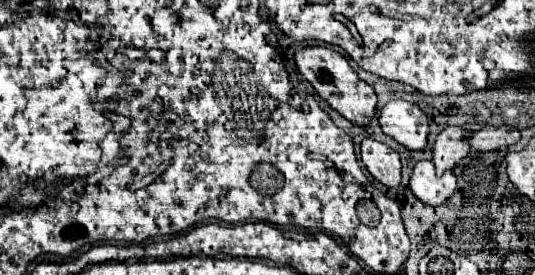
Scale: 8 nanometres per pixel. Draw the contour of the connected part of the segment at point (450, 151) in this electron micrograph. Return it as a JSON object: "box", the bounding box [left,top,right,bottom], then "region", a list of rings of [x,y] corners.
{"box":[434,127,470,175],"region":[[[446,127],[444,131],[438,133],[436,141],[434,141],[434,165],[436,165],[436,173],[442,175],[444,171],[452,169],[462,157],[468,155],[470,145],[466,143],[466,139],[470,137],[470,131],[464,131],[460,127]]]}

